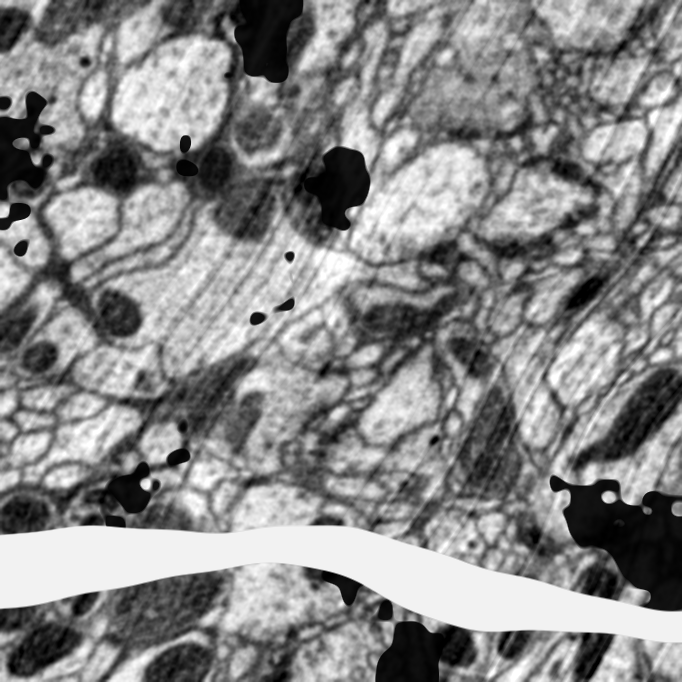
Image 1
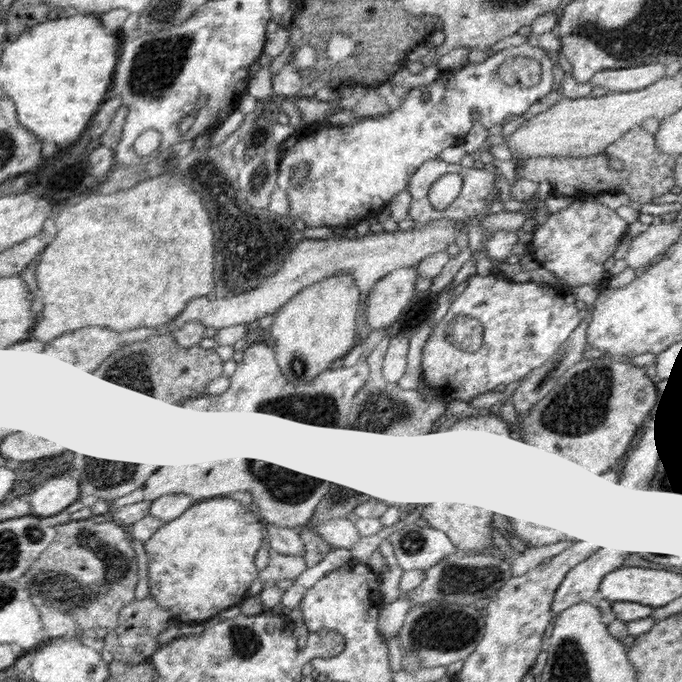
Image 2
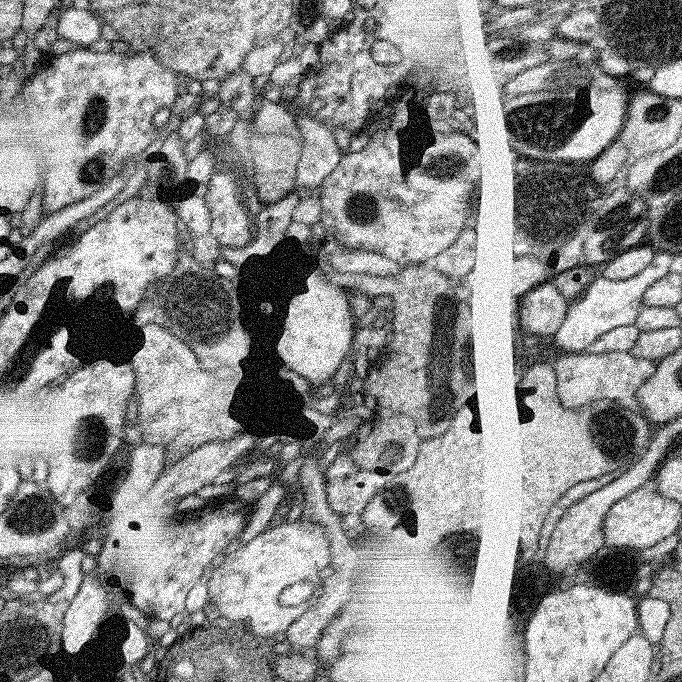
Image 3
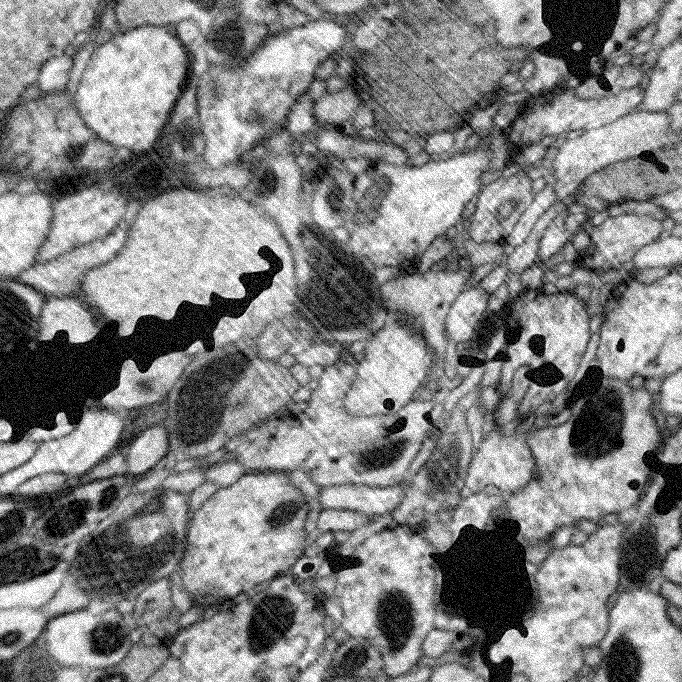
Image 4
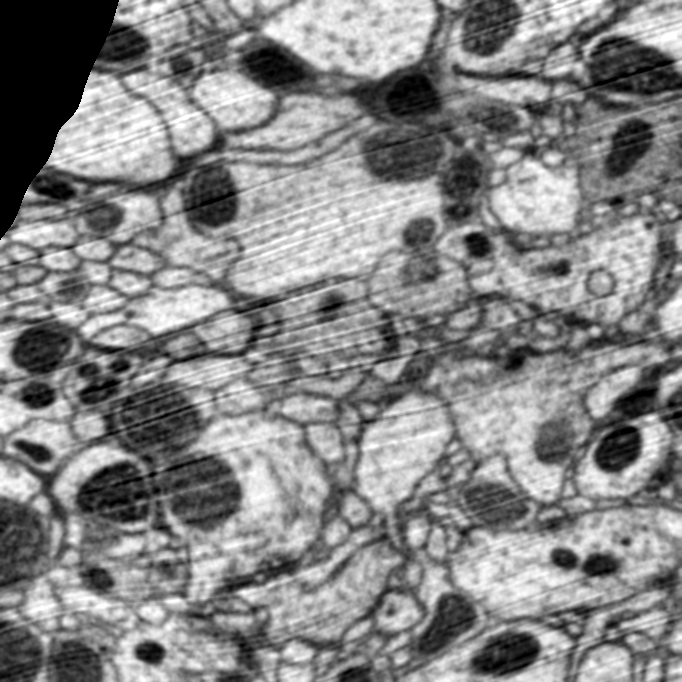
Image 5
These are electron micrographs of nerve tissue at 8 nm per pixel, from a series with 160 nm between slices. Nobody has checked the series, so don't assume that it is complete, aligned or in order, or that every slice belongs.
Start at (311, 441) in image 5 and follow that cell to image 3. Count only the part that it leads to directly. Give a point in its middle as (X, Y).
(371, 263)

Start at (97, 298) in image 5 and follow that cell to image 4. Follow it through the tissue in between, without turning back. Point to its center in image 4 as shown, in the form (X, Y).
(0, 460)

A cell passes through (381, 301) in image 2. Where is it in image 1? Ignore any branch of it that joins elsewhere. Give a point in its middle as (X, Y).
(550, 292)

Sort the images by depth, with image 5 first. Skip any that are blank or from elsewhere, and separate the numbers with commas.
5, 3, 1, 4, 2

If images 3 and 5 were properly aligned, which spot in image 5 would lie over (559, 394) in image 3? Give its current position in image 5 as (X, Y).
(241, 259)

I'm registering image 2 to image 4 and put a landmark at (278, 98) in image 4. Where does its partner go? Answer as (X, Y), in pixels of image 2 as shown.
(223, 70)

